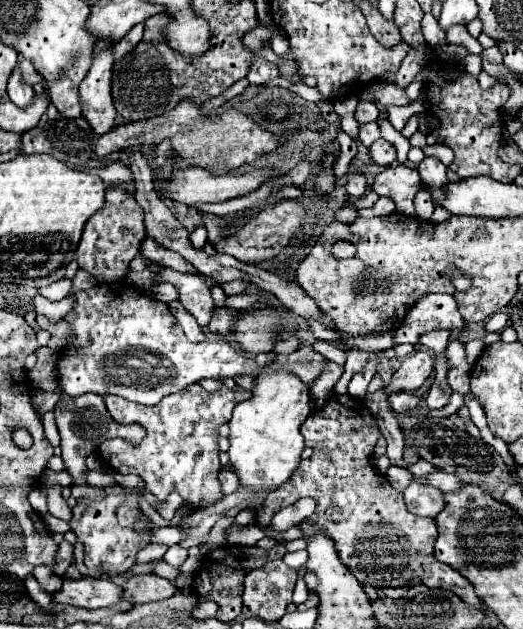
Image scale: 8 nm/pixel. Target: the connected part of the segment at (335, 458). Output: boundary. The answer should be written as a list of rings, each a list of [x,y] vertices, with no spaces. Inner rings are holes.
[[[337,394],[331,396],[323,408],[309,414],[301,426],[301,434],[305,436],[305,446],[313,448],[313,454],[299,462],[287,484],[267,496],[267,502],[255,512],[257,526],[267,526],[281,508],[295,504],[299,498],[315,498],[315,514],[299,524],[303,538],[309,538],[315,532],[331,536],[341,562],[361,584],[399,588],[413,578],[419,578],[421,584],[429,588],[447,588],[459,594],[469,606],[481,606],[473,586],[457,574],[457,570],[435,560],[435,520],[411,514],[403,502],[403,494],[393,490],[389,480],[371,466],[373,448],[381,438],[381,432],[369,408],[361,406],[365,406],[365,400]]]

